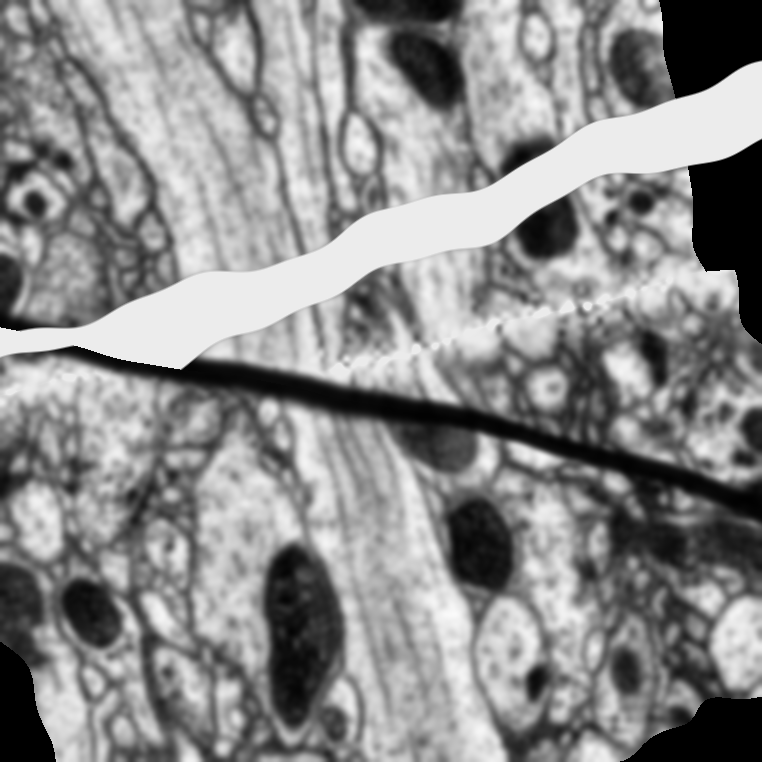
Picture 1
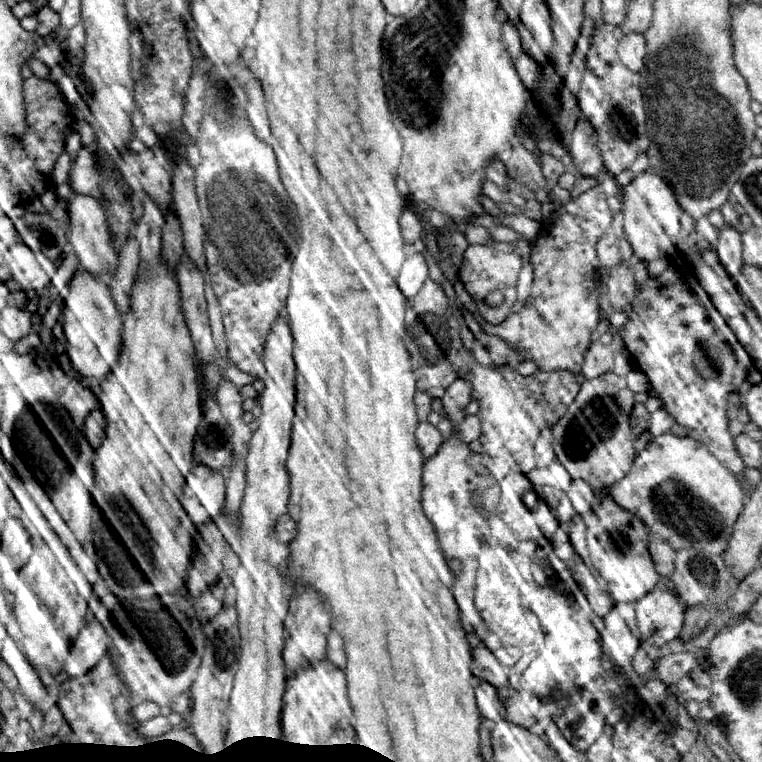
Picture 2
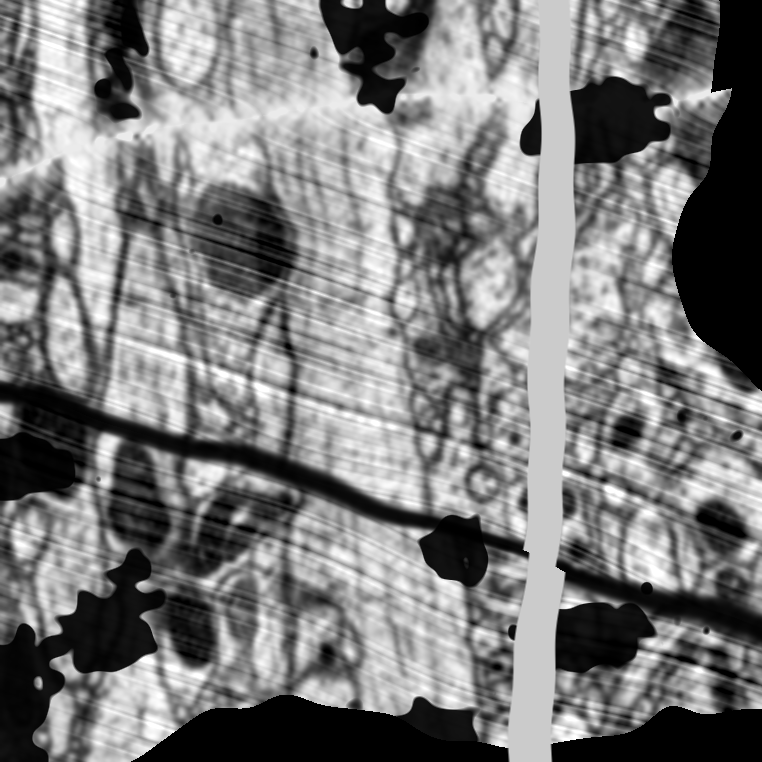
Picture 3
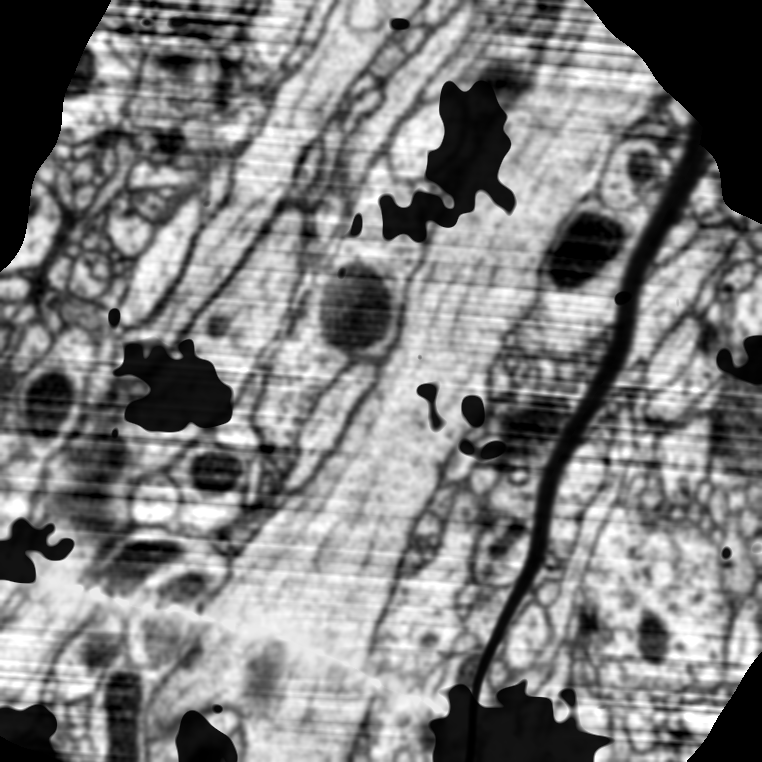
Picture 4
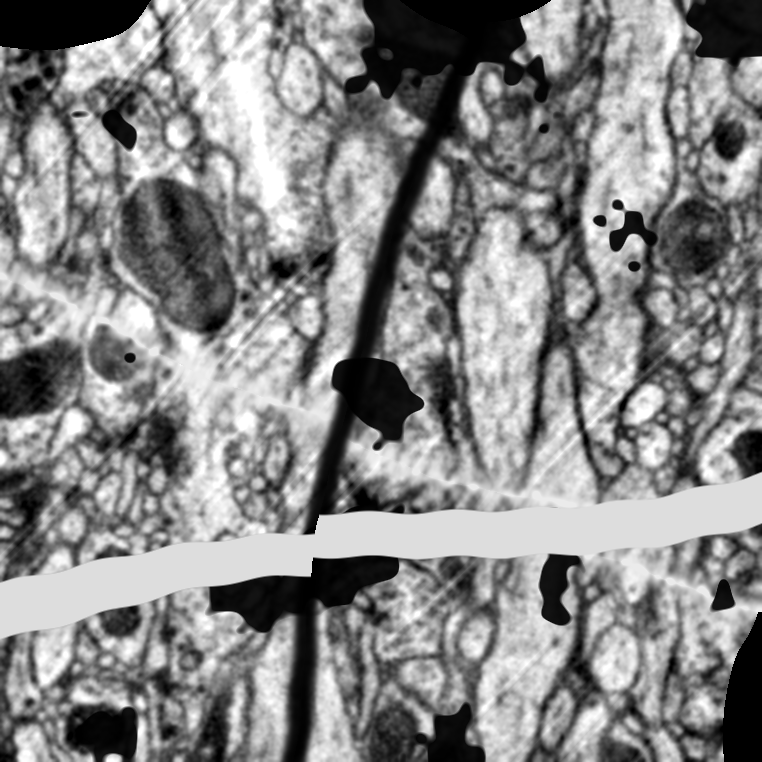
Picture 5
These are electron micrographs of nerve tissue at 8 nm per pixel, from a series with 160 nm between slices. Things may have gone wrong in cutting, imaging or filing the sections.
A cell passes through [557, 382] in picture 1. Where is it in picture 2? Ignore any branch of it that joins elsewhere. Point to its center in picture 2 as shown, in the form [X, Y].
[87, 228]

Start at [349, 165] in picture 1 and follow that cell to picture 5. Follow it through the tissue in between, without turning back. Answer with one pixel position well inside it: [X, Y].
[472, 643]

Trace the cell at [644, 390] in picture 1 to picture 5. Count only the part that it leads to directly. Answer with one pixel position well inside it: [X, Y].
[647, 401]

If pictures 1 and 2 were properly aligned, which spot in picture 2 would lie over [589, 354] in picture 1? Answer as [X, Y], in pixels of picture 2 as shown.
[54, 287]

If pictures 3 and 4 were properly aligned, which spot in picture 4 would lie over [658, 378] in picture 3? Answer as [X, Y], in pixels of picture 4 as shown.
[572, 612]

